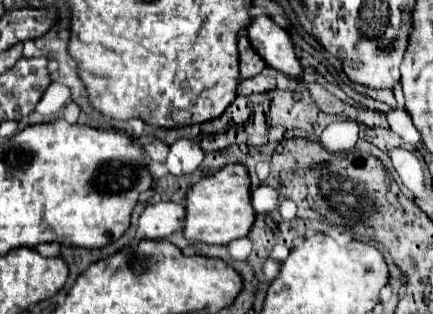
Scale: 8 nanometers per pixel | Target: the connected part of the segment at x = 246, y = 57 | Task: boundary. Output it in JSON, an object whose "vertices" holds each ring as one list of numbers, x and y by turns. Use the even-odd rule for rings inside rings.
{"vertices":[[245,32,239,34,239,58,241,58,241,64,239,64,241,66,241,78,253,78,267,66,267,62,251,48]]}

